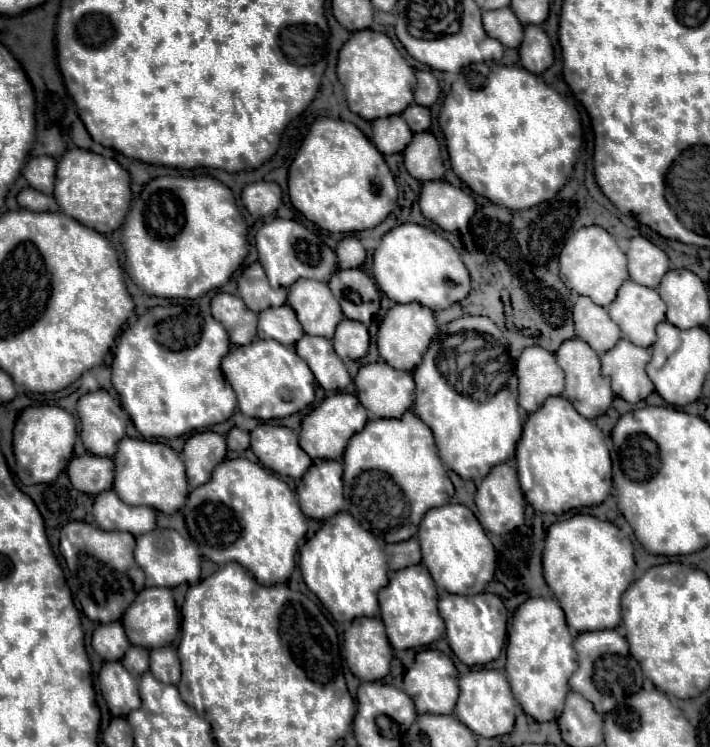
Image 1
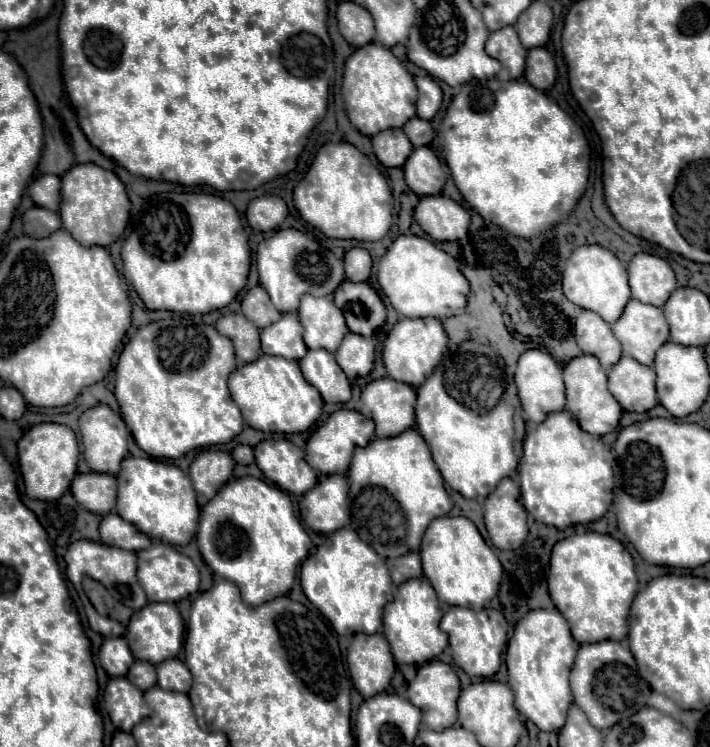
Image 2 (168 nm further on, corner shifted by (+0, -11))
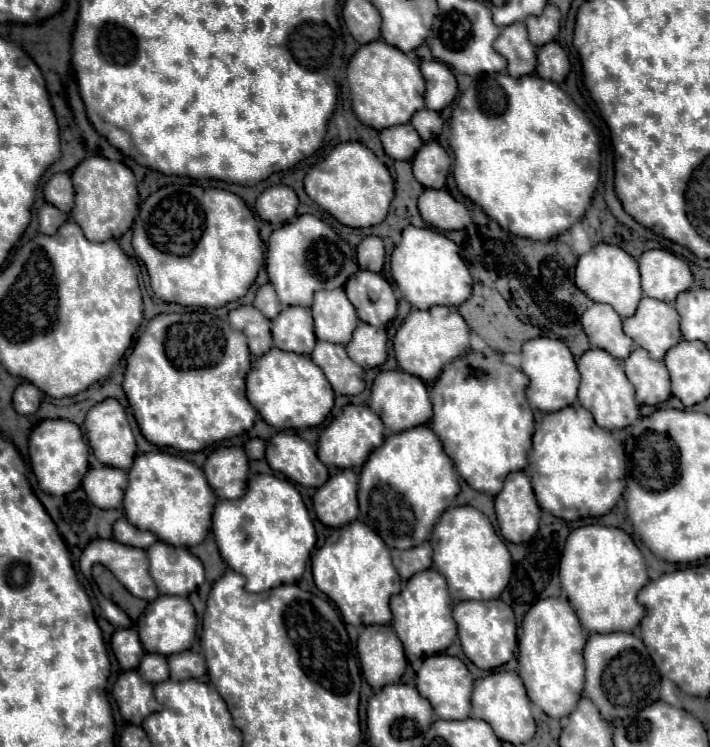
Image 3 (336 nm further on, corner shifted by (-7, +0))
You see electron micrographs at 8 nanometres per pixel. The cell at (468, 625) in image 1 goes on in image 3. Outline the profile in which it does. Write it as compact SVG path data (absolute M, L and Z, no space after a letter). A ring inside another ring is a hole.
M502 599L492 601L460 601L452 617L458 625L458 637L464 655L480 669L496 669L514 657L516 649L516 621L514 611Z

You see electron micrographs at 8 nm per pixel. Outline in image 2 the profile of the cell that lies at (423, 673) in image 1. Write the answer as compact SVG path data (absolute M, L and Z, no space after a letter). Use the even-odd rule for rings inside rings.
M427 662L417 670L417 678L407 688L407 698L413 706L423 712L423 724L431 730L445 730L457 722L457 698L459 698L459 678L455 670L445 662Z

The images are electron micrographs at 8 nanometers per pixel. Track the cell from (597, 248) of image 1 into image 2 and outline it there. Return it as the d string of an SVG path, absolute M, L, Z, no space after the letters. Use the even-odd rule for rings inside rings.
M597 244L579 246L571 254L571 258L567 260L567 268L563 272L563 292L573 304L577 304L579 308L597 312L609 324L613 324L621 318L623 308L631 300L625 266L617 260L617 256L613 252L609 252Z

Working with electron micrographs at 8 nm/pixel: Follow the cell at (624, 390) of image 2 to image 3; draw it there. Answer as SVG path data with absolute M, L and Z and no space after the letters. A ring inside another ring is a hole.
M636 347L624 359L624 371L636 389L638 405L658 405L670 397L670 377L664 361L652 361L644 349Z

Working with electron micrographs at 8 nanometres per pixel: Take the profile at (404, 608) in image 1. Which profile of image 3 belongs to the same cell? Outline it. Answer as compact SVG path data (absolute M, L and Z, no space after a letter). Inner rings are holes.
M426 569L416 573L416 577L410 577L406 581L406 587L390 599L390 609L392 627L396 629L396 635L400 637L404 653L410 661L442 653L456 637L456 623L452 619L452 601L448 585L444 577L434 569Z

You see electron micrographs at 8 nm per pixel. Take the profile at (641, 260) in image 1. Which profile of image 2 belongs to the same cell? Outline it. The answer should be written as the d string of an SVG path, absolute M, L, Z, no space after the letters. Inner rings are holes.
M637 254L629 262L629 286L635 300L661 308L677 288L677 278L663 258Z

